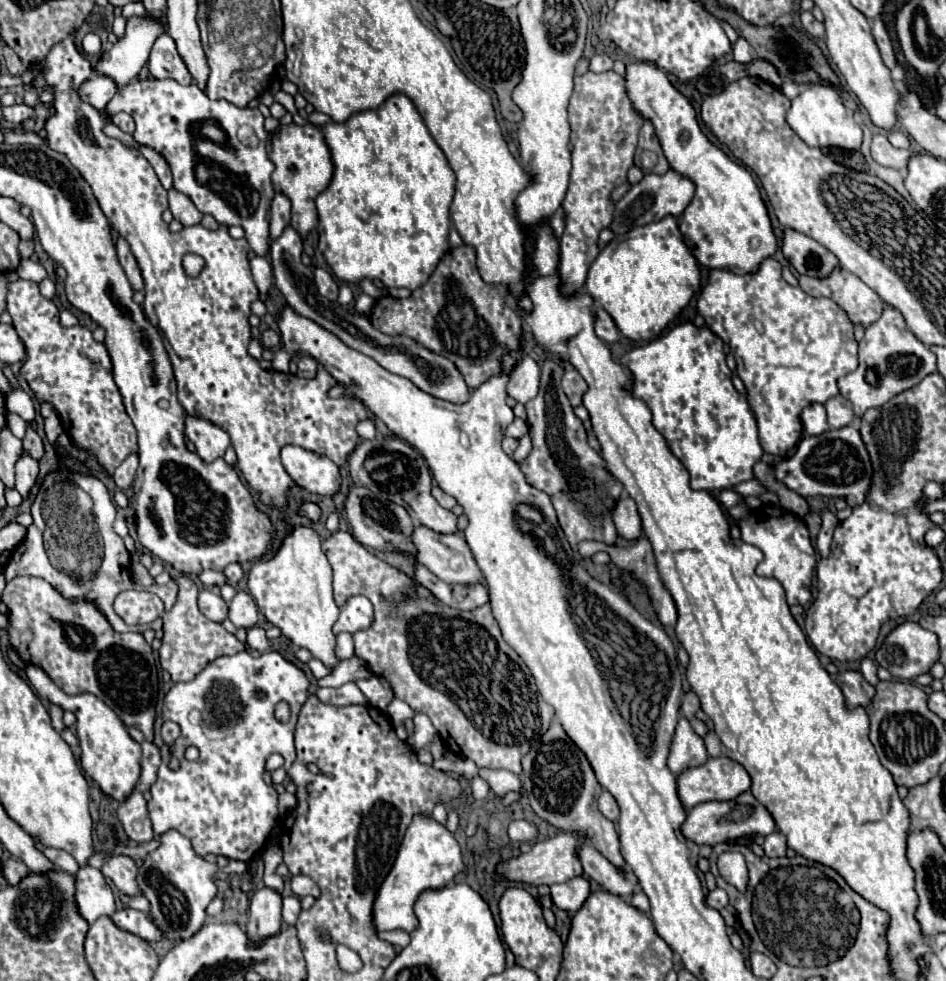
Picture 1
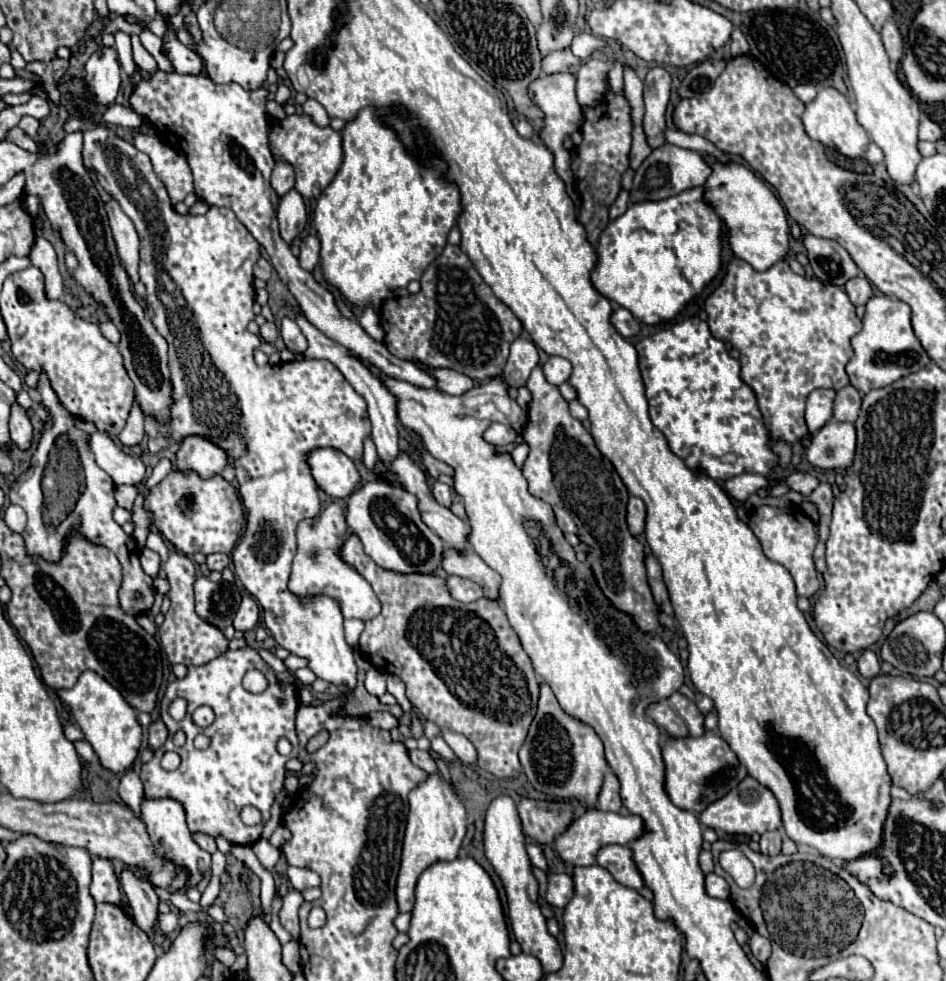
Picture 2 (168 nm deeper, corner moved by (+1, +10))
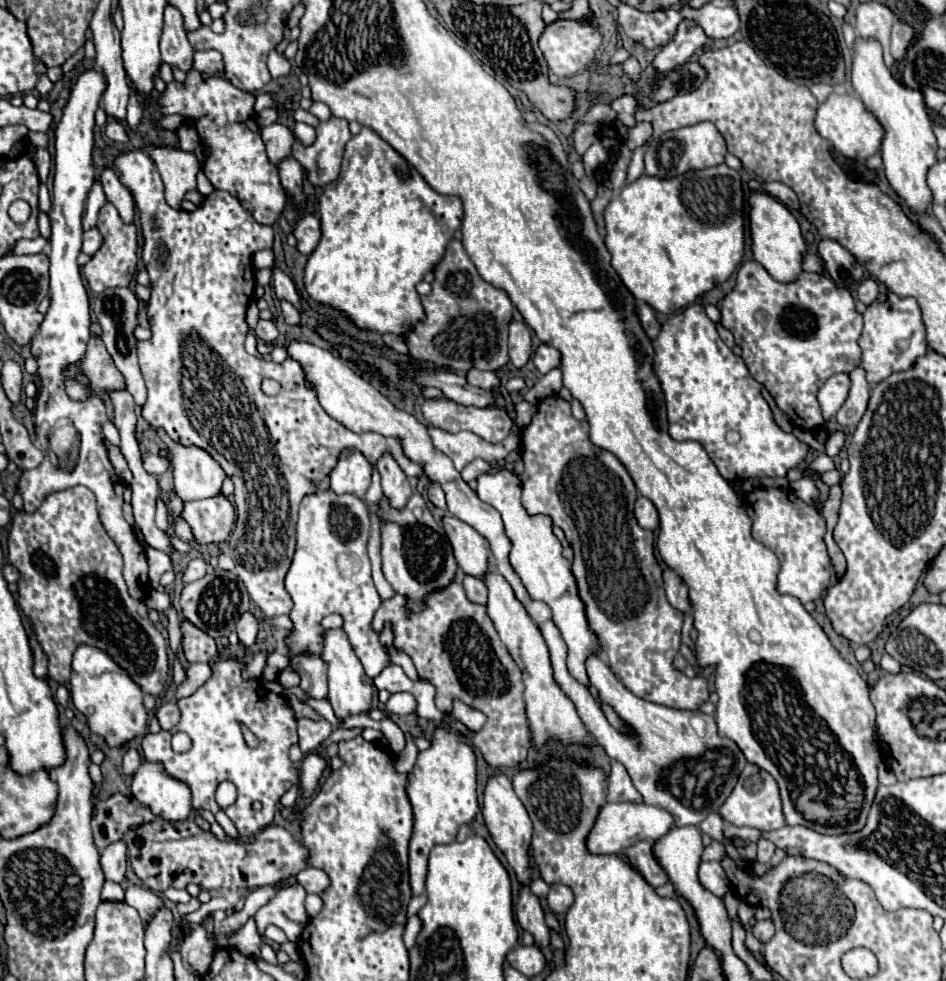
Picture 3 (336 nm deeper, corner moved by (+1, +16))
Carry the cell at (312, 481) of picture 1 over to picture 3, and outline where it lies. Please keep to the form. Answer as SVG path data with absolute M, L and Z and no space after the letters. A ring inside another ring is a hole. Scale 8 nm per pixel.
M344 450L338 456L338 464L330 472L330 488L336 494L364 496L370 486L372 466L358 450Z

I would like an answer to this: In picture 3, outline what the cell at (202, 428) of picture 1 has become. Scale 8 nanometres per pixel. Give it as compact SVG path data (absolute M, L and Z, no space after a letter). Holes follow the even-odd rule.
M172 442L168 450L172 454L176 496L186 502L210 498L220 492L226 474L206 450L198 446L182 446L178 442Z

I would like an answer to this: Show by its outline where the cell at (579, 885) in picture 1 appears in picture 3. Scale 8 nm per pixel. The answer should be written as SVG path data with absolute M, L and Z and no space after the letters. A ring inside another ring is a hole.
M552 884L550 886L548 906L554 914L564 914L572 902L574 902L574 896L572 896L572 890L568 886L564 886L564 884Z

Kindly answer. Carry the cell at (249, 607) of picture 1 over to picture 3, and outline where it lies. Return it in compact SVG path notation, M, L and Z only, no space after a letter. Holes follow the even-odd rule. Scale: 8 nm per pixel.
M244 612L236 624L236 632L240 642L248 648L254 644L256 640L256 632L258 632L258 620L252 616L252 612Z

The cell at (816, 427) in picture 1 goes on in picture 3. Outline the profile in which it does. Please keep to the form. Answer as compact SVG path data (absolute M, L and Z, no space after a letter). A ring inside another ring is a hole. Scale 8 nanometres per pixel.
M836 374L824 382L824 386L818 390L818 404L822 418L828 422L834 418L838 408L844 404L850 388L850 378L846 374Z

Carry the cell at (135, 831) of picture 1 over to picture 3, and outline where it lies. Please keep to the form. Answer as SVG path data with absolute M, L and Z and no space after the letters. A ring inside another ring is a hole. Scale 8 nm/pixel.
M130 748L130 750L126 752L126 756L124 756L124 764L122 764L124 776L126 776L126 778L132 778L132 776L136 774L136 770L140 768L140 764L142 764L142 758L140 758L138 750Z

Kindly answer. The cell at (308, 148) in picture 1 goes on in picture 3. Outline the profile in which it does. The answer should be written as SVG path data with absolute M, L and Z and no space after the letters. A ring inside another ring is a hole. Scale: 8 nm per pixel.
M334 116L328 122L318 124L316 134L316 142L310 146L304 146L300 140L296 140L292 156L302 164L308 180L314 186L324 186L338 178L344 146L352 134L348 130L348 122Z

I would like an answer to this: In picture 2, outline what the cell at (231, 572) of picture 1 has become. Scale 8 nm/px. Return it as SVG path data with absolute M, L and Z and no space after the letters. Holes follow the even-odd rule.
M210 554L210 556L206 556L206 566L208 566L210 572L212 570L222 572L222 568L226 568L228 564L230 564L230 558L226 554Z

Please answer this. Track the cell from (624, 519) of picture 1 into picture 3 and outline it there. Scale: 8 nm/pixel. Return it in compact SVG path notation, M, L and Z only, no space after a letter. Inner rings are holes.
M638 496L636 498L634 514L636 514L636 520L638 520L638 524L642 528L648 528L648 530L656 530L658 528L658 512L656 512L654 504L646 496Z

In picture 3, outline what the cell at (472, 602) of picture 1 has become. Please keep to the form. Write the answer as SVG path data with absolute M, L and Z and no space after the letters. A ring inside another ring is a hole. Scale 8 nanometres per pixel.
M464 576L464 590L466 590L466 596L468 600L476 602L476 604L486 604L488 600L488 590L486 590L486 584L482 578L476 578L476 576Z

